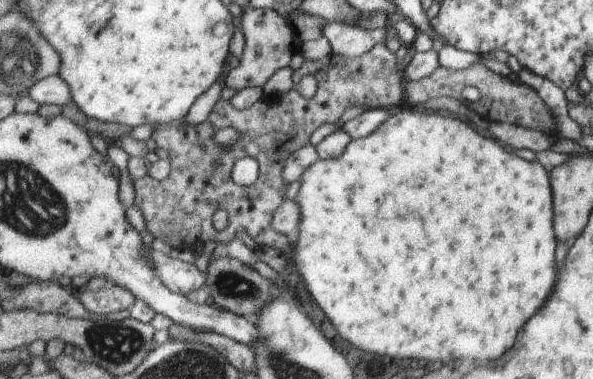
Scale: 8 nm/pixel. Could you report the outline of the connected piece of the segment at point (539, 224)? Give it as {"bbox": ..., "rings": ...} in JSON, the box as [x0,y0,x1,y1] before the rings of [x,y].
{"bbox":[293,110,555,361],"rings":[[[401,110],[391,116],[375,133],[354,139],[345,153],[334,160],[319,159],[301,176],[297,200],[302,209],[299,239],[293,254],[298,273],[307,281],[307,289],[319,307],[337,327],[339,335],[355,347],[397,359],[425,361],[491,361],[513,345],[521,325],[543,305],[555,283],[555,237],[551,233],[551,189],[546,169],[537,161],[526,161],[505,151],[493,139],[481,137],[471,125],[459,119],[435,113]]]}

